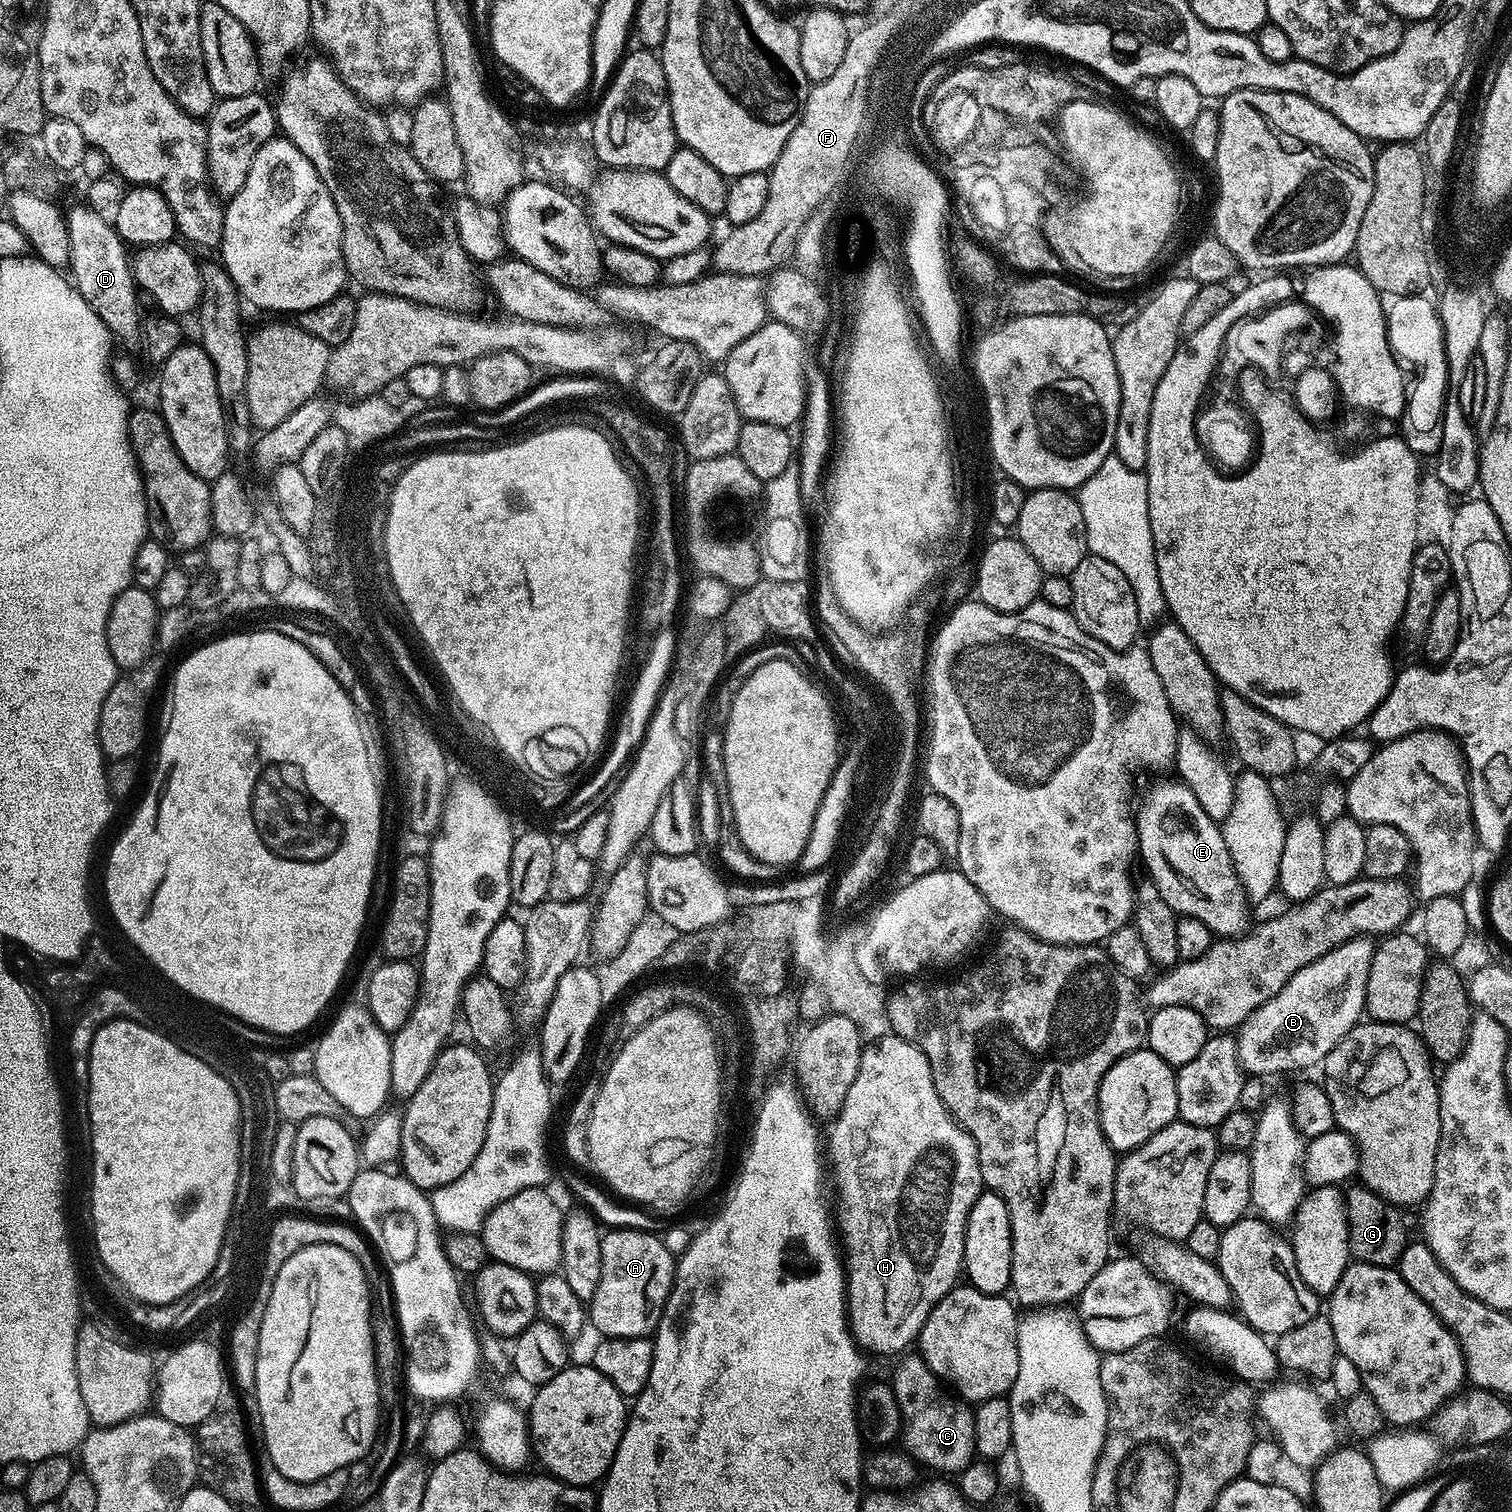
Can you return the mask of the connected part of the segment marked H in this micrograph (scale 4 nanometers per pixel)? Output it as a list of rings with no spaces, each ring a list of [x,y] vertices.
[[[889,1034],[889,1035],[886,1035],[886,1036],[884,1036],[884,1037],[882,1037],[882,1038],[881,1038],[881,1039],[880,1039],[880,1040],[878,1040],[878,1041],[876,1041],[876,1043],[869,1043],[869,1044],[868,1044],[868,1045],[867,1045],[867,1047],[865,1047],[865,1048],[864,1048],[864,1049],[863,1049],[863,1051],[861,1051],[861,1054],[860,1054],[860,1065],[859,1065],[859,1066],[858,1066],[858,1074],[857,1074],[857,1075],[856,1075],[856,1077],[855,1077],[855,1078],[854,1078],[854,1082],[853,1082],[853,1083],[852,1083],[852,1085],[851,1085],[851,1086],[850,1086],[850,1090],[849,1090],[849,1091],[848,1091],[848,1093],[847,1093],[847,1094],[846,1094],[846,1098],[845,1098],[845,1099],[844,1099],[844,1105],[843,1105],[843,1106],[842,1106],[842,1110],[841,1110],[841,1111],[840,1111],[840,1115],[839,1115],[839,1116],[837,1116],[837,1117],[835,1117],[835,1120],[834,1120],[834,1123],[833,1123],[833,1124],[832,1124],[832,1125],[831,1125],[831,1127],[832,1127],[832,1126],[833,1126],[833,1128],[832,1128],[832,1134],[831,1134],[831,1135],[830,1135],[830,1136],[829,1136],[829,1138],[828,1138],[828,1148],[827,1148],[827,1144],[826,1144],[826,1160],[827,1160],[827,1163],[828,1163],[828,1160],[829,1160],[829,1162],[830,1162],[830,1163],[832,1163],[832,1180],[833,1180],[833,1182],[834,1182],[834,1183],[836,1183],[836,1196],[837,1196],[837,1198],[838,1198],[838,1199],[840,1199],[840,1201],[838,1201],[838,1202],[837,1202],[837,1204],[836,1204],[836,1212],[835,1212],[835,1208],[834,1208],[834,1224],[835,1224],[835,1227],[836,1227],[836,1228],[837,1228],[837,1229],[838,1229],[838,1240],[839,1240],[839,1243],[840,1243],[840,1244],[841,1244],[841,1245],[842,1245],[842,1263],[843,1263],[843,1265],[844,1265],[844,1267],[845,1267],[845,1269],[846,1269],[846,1315],[847,1315],[847,1317],[848,1317],[848,1322],[849,1322],[849,1325],[850,1325],[850,1331],[851,1331],[851,1333],[852,1333],[852,1335],[853,1335],[853,1337],[854,1337],[854,1339],[855,1339],[855,1341],[856,1341],[856,1343],[857,1343],[857,1345],[859,1345],[859,1347],[860,1347],[860,1348],[861,1348],[861,1349],[863,1349],[863,1351],[864,1351],[864,1352],[865,1352],[865,1353],[868,1353],[868,1352],[882,1352],[882,1353],[883,1353],[883,1354],[884,1354],[884,1355],[886,1355],[886,1356],[888,1356],[888,1355],[890,1355],[890,1354],[891,1354],[891,1352],[900,1352],[900,1351],[901,1351],[901,1352],[900,1352],[900,1353],[903,1353],[903,1352],[904,1352],[904,1351],[905,1351],[905,1350],[908,1350],[908,1349],[904,1349],[904,1350],[903,1350],[903,1348],[908,1348],[908,1347],[910,1347],[910,1346],[911,1346],[911,1344],[912,1344],[912,1347],[913,1347],[913,1345],[915,1345],[915,1344],[916,1344],[916,1343],[917,1343],[917,1340],[918,1340],[918,1337],[919,1337],[919,1335],[920,1335],[920,1331],[921,1331],[921,1330],[922,1330],[922,1326],[923,1326],[923,1325],[924,1325],[924,1323],[925,1323],[925,1322],[926,1322],[926,1318],[927,1318],[927,1317],[928,1317],[928,1315],[929,1315],[929,1314],[930,1314],[930,1310],[934,1310],[934,1306],[935,1306],[935,1305],[936,1305],[936,1303],[937,1303],[937,1302],[939,1302],[939,1300],[940,1300],[940,1299],[941,1299],[941,1298],[942,1298],[942,1297],[944,1297],[944,1295],[945,1295],[945,1294],[946,1294],[946,1293],[947,1293],[947,1292],[948,1292],[948,1291],[949,1291],[949,1290],[951,1290],[951,1289],[952,1289],[952,1288],[954,1288],[954,1287],[957,1287],[957,1284],[958,1284],[958,1281],[959,1281],[959,1280],[956,1280],[956,1279],[958,1279],[958,1278],[959,1278],[959,1279],[961,1279],[961,1276],[962,1276],[962,1269],[963,1269],[963,1266],[964,1266],[964,1239],[965,1239],[965,1238],[966,1238],[966,1222],[967,1222],[967,1221],[968,1221],[968,1215],[969,1215],[969,1214],[970,1214],[970,1210],[971,1210],[971,1209],[972,1209],[972,1207],[973,1207],[973,1206],[974,1206],[974,1202],[975,1202],[975,1201],[976,1201],[976,1199],[977,1199],[977,1198],[978,1198],[978,1197],[980,1197],[980,1194],[981,1194],[981,1191],[982,1191],[982,1189],[983,1189],[983,1188],[984,1188],[984,1179],[982,1179],[982,1177],[981,1177],[981,1176],[980,1176],[980,1163],[979,1163],[979,1162],[978,1162],[978,1150],[977,1150],[977,1149],[976,1149],[976,1143],[975,1143],[975,1142],[974,1142],[974,1138],[970,1138],[970,1134],[969,1134],[969,1133],[968,1133],[968,1131],[966,1131],[966,1129],[964,1129],[964,1127],[962,1127],[962,1126],[961,1126],[961,1124],[959,1124],[959,1122],[957,1122],[957,1121],[956,1121],[956,1120],[955,1120],[955,1118],[954,1118],[954,1117],[953,1117],[953,1116],[951,1116],[951,1114],[950,1114],[950,1113],[949,1113],[949,1112],[948,1112],[948,1111],[947,1111],[947,1110],[946,1110],[946,1106],[945,1106],[945,1105],[944,1105],[944,1103],[943,1103],[943,1102],[942,1102],[942,1098],[938,1098],[938,1090],[934,1090],[934,1078],[933,1078],[933,1077],[932,1077],[932,1075],[931,1075],[931,1074],[930,1074],[930,1062],[929,1062],[929,1061],[928,1061],[928,1059],[927,1059],[927,1058],[926,1058],[926,1054],[922,1054],[922,1050],[918,1050],[918,1046],[914,1046],[914,1045],[913,1045],[913,1044],[912,1044],[912,1043],[910,1043],[910,1041],[908,1041],[908,1040],[903,1040],[903,1038],[901,1038],[901,1037],[900,1037],[900,1036],[897,1036],[897,1035],[895,1035],[895,1034]]]

